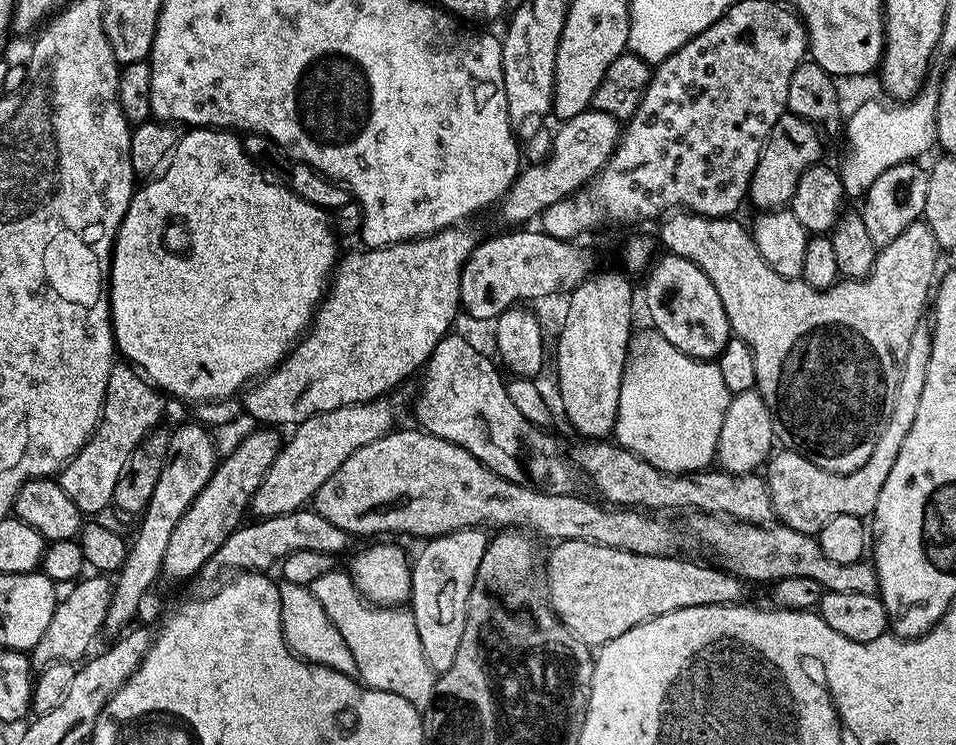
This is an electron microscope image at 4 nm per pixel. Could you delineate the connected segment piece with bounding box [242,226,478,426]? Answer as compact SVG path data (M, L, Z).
M468 226L444 228L440 232L434 233L433 236L417 236L415 240L407 240L401 244L391 244L385 248L369 248L367 250L359 250L360 252L352 252L345 260L343 257L337 263L330 277L330 287L324 299L321 300L319 308L316 309L316 314L312 318L306 335L297 340L296 347L271 372L267 373L263 378L257 379L243 393L243 396L245 395L244 406L242 406L243 411L252 415L257 425L260 426L280 426L276 424L297 426L304 419L308 419L312 415L322 414L324 411L338 410L340 407L350 407L352 404L370 403L371 400L381 399L385 394L388 394L384 392L398 387L411 372L419 373L424 365L428 363L434 346L438 346L441 338L449 335L451 328L448 327L455 322L456 312L458 316L461 311L460 275L462 274L462 266L478 243L478 235L476 236L475 230L464 227Z

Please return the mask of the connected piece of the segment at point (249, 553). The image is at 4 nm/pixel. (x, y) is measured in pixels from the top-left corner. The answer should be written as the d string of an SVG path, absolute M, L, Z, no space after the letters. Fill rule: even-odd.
M299 510L290 513L282 513L280 516L272 516L268 519L257 519L254 523L241 523L239 528L235 528L214 550L214 554L205 562L204 567L200 569L199 579L212 580L219 572L242 573L255 572L257 570L272 570L289 556L291 552L298 550L320 551L322 554L339 557L339 552L344 552L348 548L350 533L334 526L334 522L326 522L322 514L315 510Z

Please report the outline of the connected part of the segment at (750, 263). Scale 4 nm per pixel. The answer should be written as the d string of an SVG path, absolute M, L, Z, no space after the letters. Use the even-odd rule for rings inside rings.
M680 210L669 215L664 222L665 224L660 228L660 236L658 235L659 243L663 247L665 244L668 247L665 249L669 253L697 264L706 274L706 278L710 278L710 282L714 282L714 290L718 290L718 298L722 298L722 306L726 306L726 314L734 336L741 339L742 342L748 343L752 348L754 374L756 375L754 388L764 399L768 409L772 411L772 425L776 428L776 440L784 443L781 445L785 449L802 454L807 460L814 462L814 466L825 468L828 472L858 470L858 466L862 466L866 462L866 458L870 458L870 454L874 454L874 446L878 446L878 438L882 438L882 434L886 430L886 422L894 410L898 382L902 378L902 366L906 362L906 350L910 350L910 334L914 334L914 326L918 326L918 322L925 319L924 307L927 304L929 307L930 304L930 293L933 291L934 281L937 279L936 255L938 255L936 239L934 234L930 234L930 226L923 222L913 222L910 226L901 228L898 238L894 238L877 251L874 266L870 274L863 280L840 278L829 288L818 289L810 286L803 278L799 280L782 278L782 274L770 270L770 266L762 258L762 254L758 254L758 246L752 240L751 231L747 227L743 228L736 218L696 216L693 212Z

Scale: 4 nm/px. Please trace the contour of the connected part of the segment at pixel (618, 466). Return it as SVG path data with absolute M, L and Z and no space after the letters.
M592 442L587 445L588 453L584 456L584 468L588 471L588 476L592 479L592 484L608 499L607 503L612 506L627 506L632 510L656 510L652 508L688 508L687 510L695 510L698 512L708 512L712 516L727 516L729 520L741 520L743 524L768 524L773 519L772 511L772 494L768 489L767 479L763 475L756 472L747 472L746 474L734 474L733 472L725 472L723 470L705 470L703 472L682 472L673 474L671 472L663 472L654 466L650 466L648 460L642 459L641 456L635 456L630 450L617 446L612 442Z

